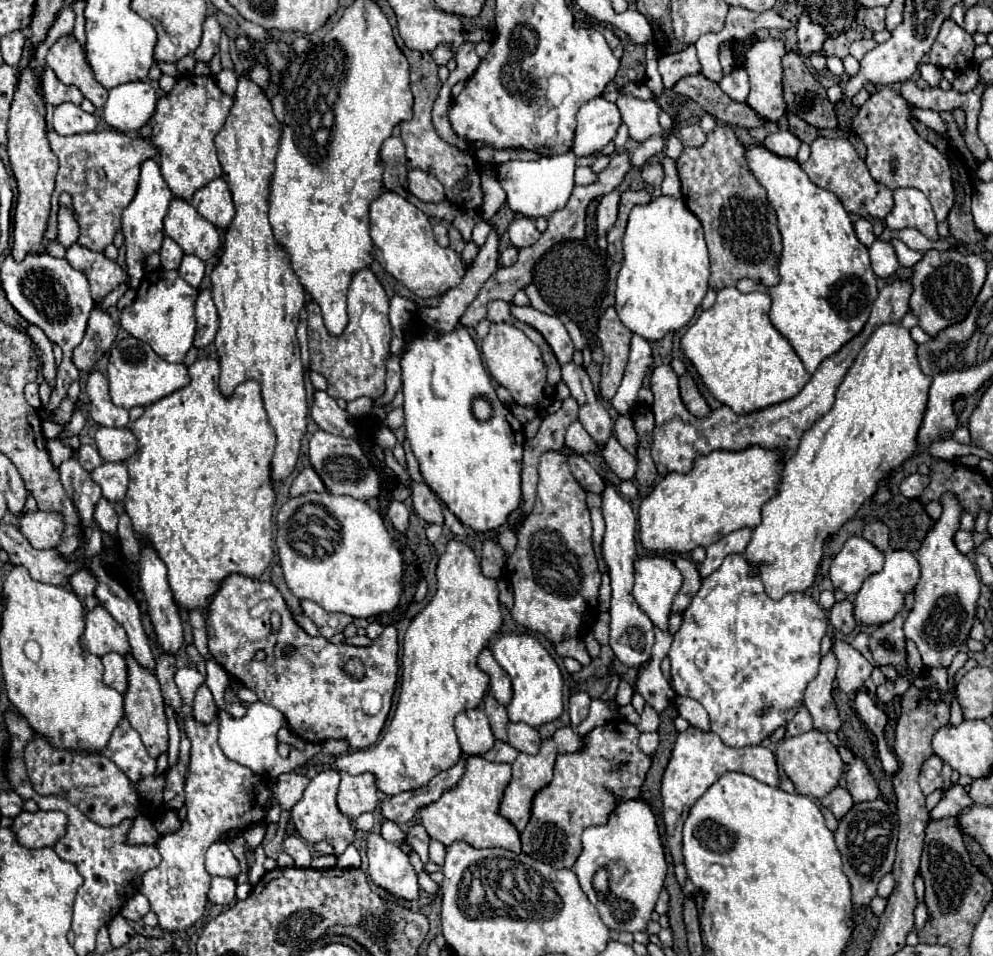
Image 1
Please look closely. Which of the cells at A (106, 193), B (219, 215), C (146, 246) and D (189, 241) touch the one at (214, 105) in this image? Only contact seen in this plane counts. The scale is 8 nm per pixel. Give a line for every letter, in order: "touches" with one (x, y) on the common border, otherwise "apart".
A: touches (154, 147)
B: touches (202, 186)
C: touches (164, 178)
D: touches (182, 198)

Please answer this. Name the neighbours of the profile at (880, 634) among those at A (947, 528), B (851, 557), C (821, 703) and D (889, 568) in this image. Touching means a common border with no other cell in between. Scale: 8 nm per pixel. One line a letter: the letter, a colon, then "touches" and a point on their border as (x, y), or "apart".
A: touches (903, 625)
B: apart
C: apart
D: touches (891, 619)

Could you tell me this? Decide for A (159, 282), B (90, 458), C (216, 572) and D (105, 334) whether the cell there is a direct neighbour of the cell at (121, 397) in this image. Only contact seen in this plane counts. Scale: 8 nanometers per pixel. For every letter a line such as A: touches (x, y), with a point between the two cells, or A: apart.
A: touches (153, 349)
B: apart
C: touches (173, 391)
D: touches (111, 347)

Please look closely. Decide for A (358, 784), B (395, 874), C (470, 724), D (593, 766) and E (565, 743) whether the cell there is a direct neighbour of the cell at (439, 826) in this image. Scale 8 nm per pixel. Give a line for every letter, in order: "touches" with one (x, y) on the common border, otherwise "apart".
A: apart
B: apart
C: touches (473, 754)
D: touches (520, 842)
E: touches (500, 802)

